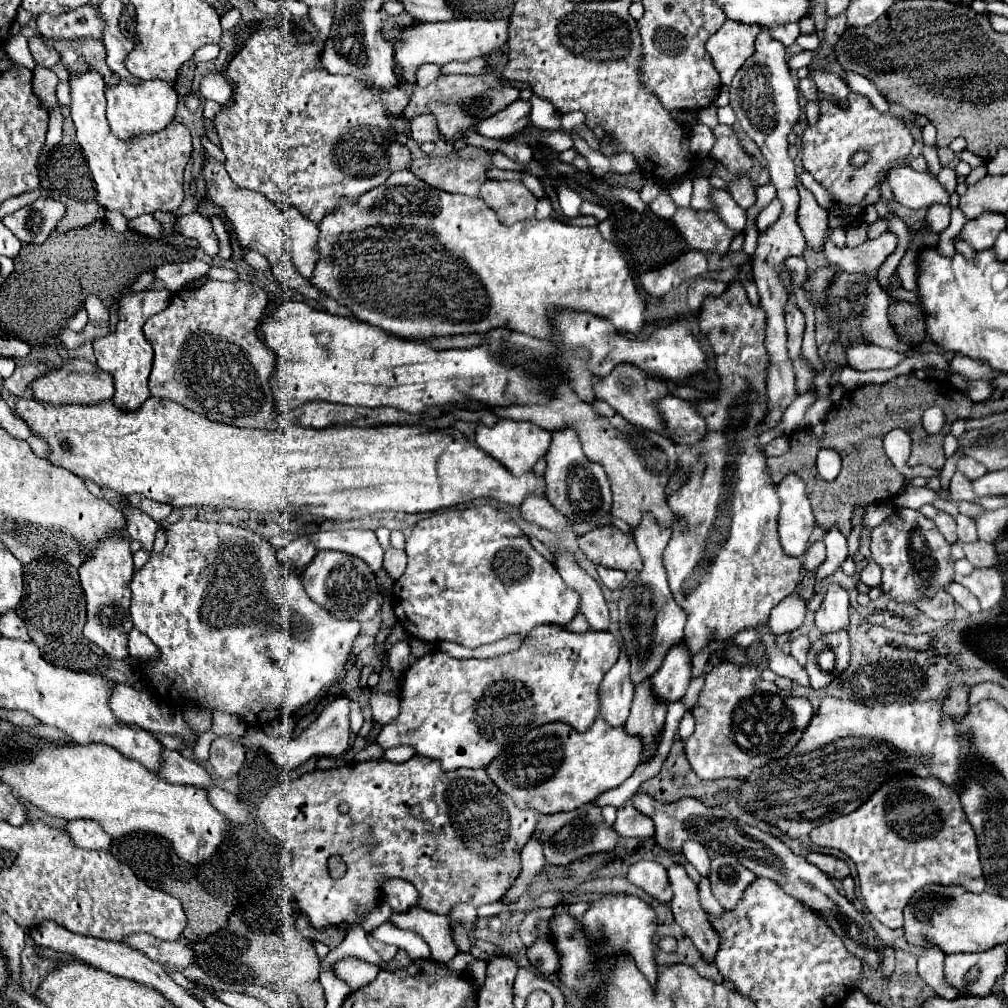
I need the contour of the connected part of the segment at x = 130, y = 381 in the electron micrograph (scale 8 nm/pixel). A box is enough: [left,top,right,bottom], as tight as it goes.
[94,290,170,410]

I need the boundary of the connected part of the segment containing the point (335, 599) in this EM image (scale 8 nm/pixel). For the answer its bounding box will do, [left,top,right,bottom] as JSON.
[302,550,380,622]

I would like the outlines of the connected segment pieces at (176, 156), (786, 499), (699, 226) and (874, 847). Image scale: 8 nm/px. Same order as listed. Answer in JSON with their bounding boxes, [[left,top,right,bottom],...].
[[70,72,192,220],[778,474,816,558],[674,208,740,272],[810,776,986,928]]

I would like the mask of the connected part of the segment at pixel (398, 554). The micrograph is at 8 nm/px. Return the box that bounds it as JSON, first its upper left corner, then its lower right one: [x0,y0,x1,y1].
[384,548,406,580]

